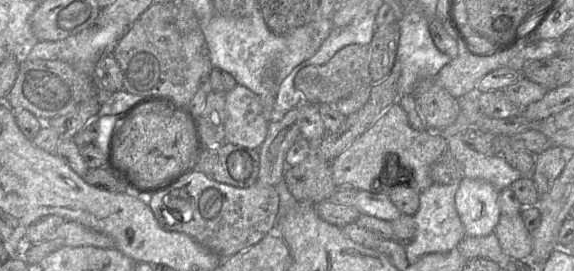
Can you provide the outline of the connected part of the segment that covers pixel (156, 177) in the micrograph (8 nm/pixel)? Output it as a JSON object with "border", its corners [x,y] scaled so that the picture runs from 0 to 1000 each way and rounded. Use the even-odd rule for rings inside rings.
{"border":[[[256,380],[206,472],[192,531],[195,601],[228,675],[260,694],[322,624],[340,554],[336,472],[317,413],[279,380]]]}

